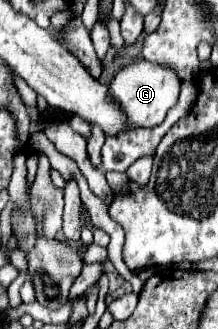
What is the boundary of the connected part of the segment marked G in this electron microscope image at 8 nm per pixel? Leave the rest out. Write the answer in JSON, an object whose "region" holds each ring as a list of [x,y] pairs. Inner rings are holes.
{"region":[[[138,61],[138,63],[132,63],[132,65],[116,71],[112,81],[108,83],[108,95],[126,113],[126,123],[130,129],[160,125],[164,121],[168,109],[172,105],[176,105],[178,91],[180,91],[180,79],[176,77],[176,73],[168,67],[152,65],[150,61]]]}

